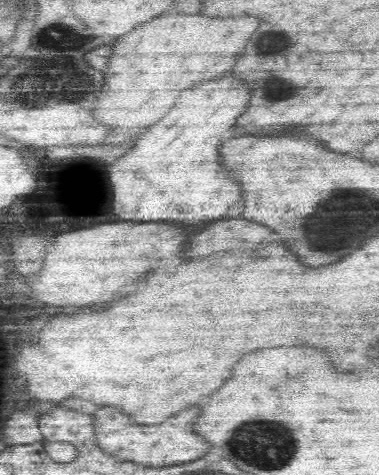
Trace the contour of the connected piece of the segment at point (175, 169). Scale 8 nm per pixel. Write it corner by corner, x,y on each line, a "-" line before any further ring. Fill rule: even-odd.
224,78
224,80
214,80
214,82
202,82
194,88
188,88
188,90
182,90
182,94
176,98
174,106
170,108
170,112
158,120
154,126
150,126
138,140
136,144
126,152
122,154
116,162
108,164
106,172
108,172
108,180
112,184
112,216
116,216
118,220
124,220
124,222
178,222
178,224
198,224
198,222
208,222
208,220
216,220
220,218
234,202
240,200
240,188
226,180
226,172
220,170
220,164
218,164
218,156
216,156
216,148
220,144
220,140
226,136
228,128
234,124
234,118
238,118
248,106
248,88
242,86
238,80
234,78

